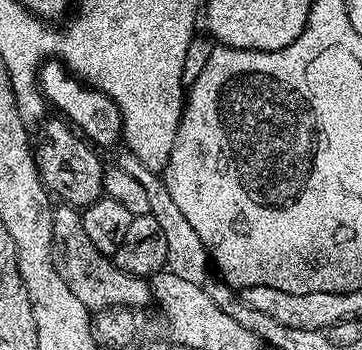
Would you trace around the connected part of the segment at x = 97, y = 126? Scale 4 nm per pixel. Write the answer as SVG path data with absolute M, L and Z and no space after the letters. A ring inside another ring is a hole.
M48 58L38 69L38 89L42 97L53 108L59 109L61 114L90 144L103 149L111 147L122 140L122 115L118 105L101 91L83 83L71 74L60 61Z

